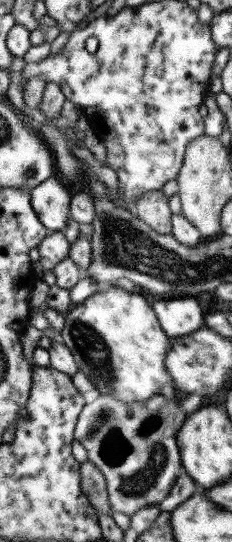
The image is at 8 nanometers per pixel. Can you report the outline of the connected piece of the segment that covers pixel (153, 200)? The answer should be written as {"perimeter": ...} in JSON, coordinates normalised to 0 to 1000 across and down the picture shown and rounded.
{"perimeter":[[[690,351],[647,352],[586,371],[582,391],[694,434],[733,428],[733,387],[716,360]]]}

